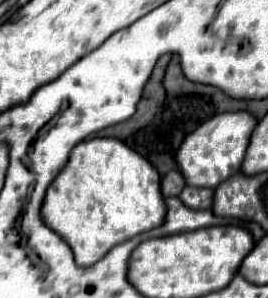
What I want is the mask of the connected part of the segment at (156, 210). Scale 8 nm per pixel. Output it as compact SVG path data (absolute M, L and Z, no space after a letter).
M94 137L72 149L64 171L50 183L44 195L40 215L70 245L76 265L90 267L114 245L162 225L164 211L160 175L152 163L120 139Z

